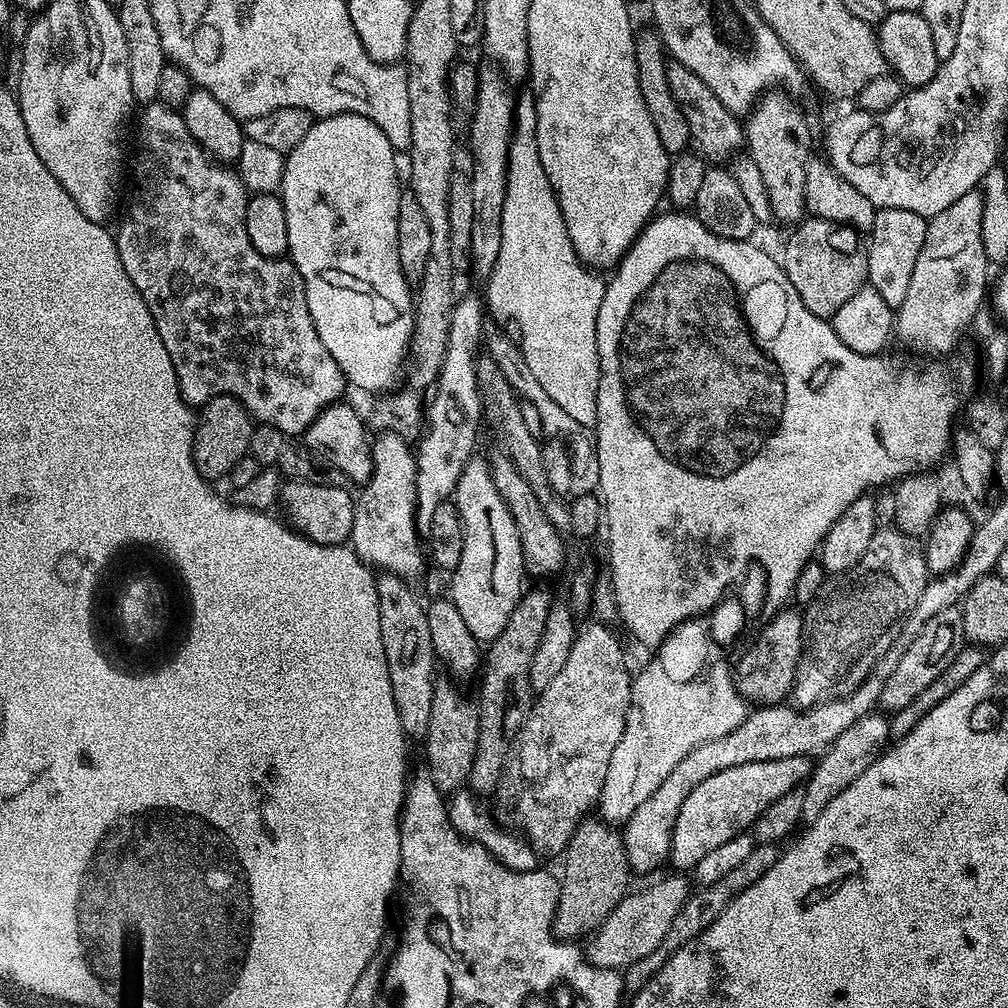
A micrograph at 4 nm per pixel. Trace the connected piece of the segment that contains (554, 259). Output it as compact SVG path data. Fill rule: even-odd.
M525 94L514 104L514 131L512 145L508 147L506 202L502 206L502 250L498 250L498 262L494 262L494 270L486 280L486 304L491 311L493 308L509 316L520 327L518 344L523 349L526 364L543 389L575 421L589 426L595 425L598 414L600 359L596 345L596 319L606 287L605 281L600 281L596 276L599 275L576 257L570 234L566 234L566 222L562 218L558 198L538 158L536 97Z

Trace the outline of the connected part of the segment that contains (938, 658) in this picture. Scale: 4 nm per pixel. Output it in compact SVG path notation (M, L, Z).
M959 607L938 610L938 614L924 623L922 630L898 658L898 666L894 666L890 678L886 678L882 686L879 707L885 713L895 714L910 706L910 702L914 702L914 698L918 698L918 694L922 694L922 690L926 690L926 686L930 686L930 682L934 682L934 678L938 678L938 674L950 666L950 662L954 662L965 644L963 611Z

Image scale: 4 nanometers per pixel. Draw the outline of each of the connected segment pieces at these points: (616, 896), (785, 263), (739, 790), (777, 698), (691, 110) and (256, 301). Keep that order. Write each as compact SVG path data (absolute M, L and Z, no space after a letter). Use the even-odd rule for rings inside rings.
M599 818L581 819L562 853L562 859L564 873L558 876L560 894L555 918L552 919L552 933L556 939L572 942L581 939L580 936L588 931L595 931L618 902L628 895L630 869L624 853L623 835Z
M805 218L791 229L792 237L784 244L782 267L786 278L798 290L802 306L810 314L830 318L868 279L868 254L865 241L857 229L815 218Z
M791 756L781 760L766 762L746 762L742 766L730 766L718 774L710 774L706 782L698 782L690 790L690 798L682 802L678 818L672 831L672 850L670 864L676 870L692 870L710 850L730 842L730 838L747 833L753 822L782 794L799 789L807 781L813 761L806 756ZM688 868L688 869L684 869Z
M792 606L779 609L756 633L749 643L753 644L741 654L740 661L734 667L736 689L745 701L753 705L771 706L789 699L792 683L796 680L800 652L804 648L804 617L795 610Z
M672 62L668 64L666 78L670 82L670 94L674 94L674 102L678 102L678 110L682 110L686 126L690 126L692 140L701 148L699 151L712 162L731 161L736 154L732 152L745 147L744 124L733 112L726 110L722 102L718 102L718 94L714 94L714 90L694 74L694 70L686 70L686 66Z
M159 102L143 105L142 111L144 113L140 116L140 125L136 128L136 189L132 192L132 201L128 204L128 213L125 214L124 221L120 224L120 229L115 229L114 239L118 254L122 258L122 266L126 270L126 274L130 274L130 282L134 282L138 294L142 294L142 298L150 310L150 318L154 318L154 326L158 326L159 337L162 338L163 345L166 346L170 361L174 362L174 374L178 378L178 390L182 394L184 401L190 406L203 406L219 396L232 396L248 411L253 421L274 426L278 430L282 430L285 437L299 437L310 426L310 422L314 422L314 418L318 414L322 414L322 410L326 410L343 397L340 395L343 394L344 388L346 389L344 371L340 369L338 362L334 362L330 350L326 350L326 346L322 346L322 338L318 338L318 330L314 326L314 318L310 318L310 306L306 306L304 279L298 274L298 270L293 266L291 259L263 256L262 254L258 254L258 250L254 250L254 246L250 242L250 234L246 234L246 206L248 205L249 193L246 191L244 183L241 182L239 175L231 167L221 166L205 152L204 147L190 134L190 130L186 130L186 122L184 121L183 115L177 109L167 108L166 105Z

